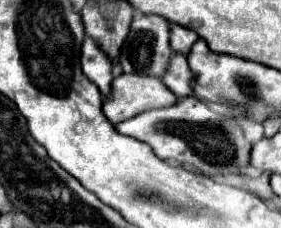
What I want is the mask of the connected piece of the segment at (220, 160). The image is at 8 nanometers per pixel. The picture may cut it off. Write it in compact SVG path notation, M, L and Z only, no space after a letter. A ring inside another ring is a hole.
M182 98L182 102L178 102L176 106L148 110L116 124L116 130L124 136L150 144L158 158L196 166L196 170L208 176L240 174L250 162L250 146L238 122L226 120L222 114L210 110L198 98Z

